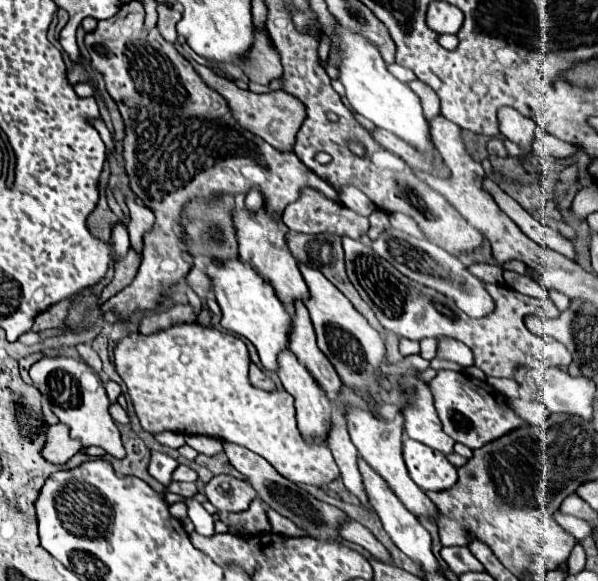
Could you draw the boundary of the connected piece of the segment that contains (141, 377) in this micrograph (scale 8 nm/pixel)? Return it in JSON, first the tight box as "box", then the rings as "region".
{"box":[114,324,338,486],"region":[[[174,324],[166,330],[154,334],[128,334],[114,346],[114,368],[124,380],[128,394],[132,398],[136,416],[142,428],[150,434],[158,434],[164,430],[180,432],[180,434],[204,434],[212,438],[220,438],[224,442],[240,444],[258,456],[266,458],[280,476],[294,484],[314,484],[328,486],[336,480],[338,466],[330,454],[330,448],[322,438],[314,438],[306,442],[296,426],[294,400],[286,390],[266,392],[254,388],[248,380],[250,356],[246,344],[232,334],[220,332],[212,326],[192,324]]]}

